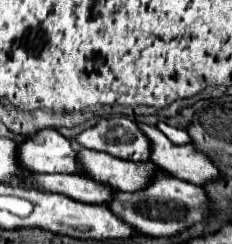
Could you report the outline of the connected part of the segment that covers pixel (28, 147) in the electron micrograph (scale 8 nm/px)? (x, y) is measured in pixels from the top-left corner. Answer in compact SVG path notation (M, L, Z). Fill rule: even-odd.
M40 130L20 144L20 164L36 174L60 172L78 174L76 150L68 138L56 130Z

